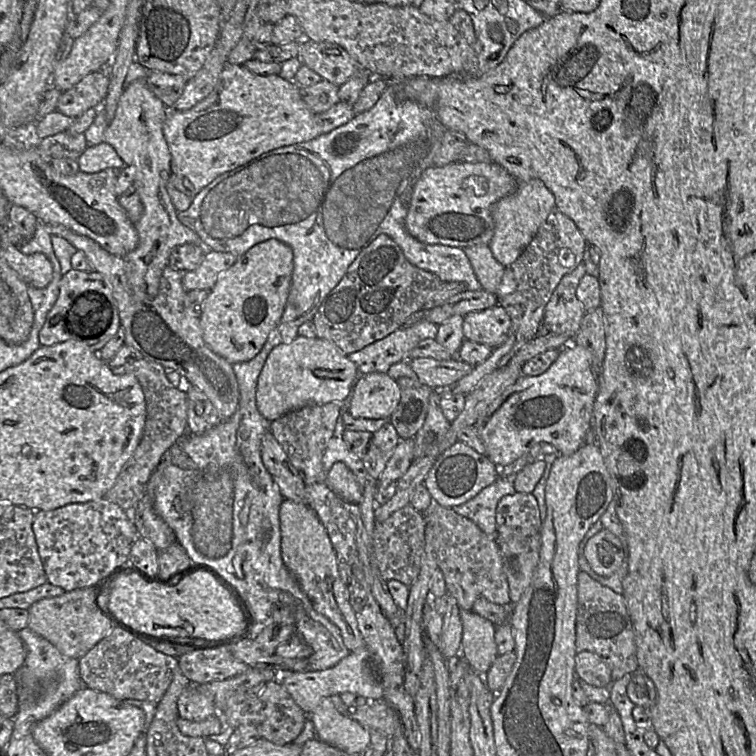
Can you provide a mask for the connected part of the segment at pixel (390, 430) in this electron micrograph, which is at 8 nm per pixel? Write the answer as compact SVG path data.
M390 422L372 434L367 452L362 458L369 478L379 480L400 439Z

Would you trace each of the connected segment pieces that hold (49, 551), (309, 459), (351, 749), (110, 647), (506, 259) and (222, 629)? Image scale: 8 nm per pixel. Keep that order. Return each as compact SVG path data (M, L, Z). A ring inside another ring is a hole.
M105 497L34 513L32 529L47 582L66 592L94 587L115 567L129 563L131 548L139 537L130 511Z
M329 402L309 404L271 421L270 433L283 447L290 463L299 471L306 484L313 482L326 484L326 472L322 458L340 415L342 415L341 404Z
M329 697L308 713L308 721L316 738L347 753L361 754L369 746L369 728L341 714Z
M115 627L87 654L79 659L79 674L84 687L101 691L119 700L158 703L167 691L178 668L178 658L154 649L129 631Z
M539 179L518 182L516 190L501 198L493 207L494 234L489 247L503 266L511 265L528 246L539 227L555 208L555 197Z
M137 571L118 576L104 590L105 605L131 628L161 638L190 637L216 641L240 631L243 611L237 601L212 574L196 571L175 586L147 582Z

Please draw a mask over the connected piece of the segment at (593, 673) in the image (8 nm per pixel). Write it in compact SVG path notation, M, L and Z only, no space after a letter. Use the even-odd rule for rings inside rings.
M581 651L576 654L575 671L577 678L589 685L607 687L612 682L609 666L591 651Z

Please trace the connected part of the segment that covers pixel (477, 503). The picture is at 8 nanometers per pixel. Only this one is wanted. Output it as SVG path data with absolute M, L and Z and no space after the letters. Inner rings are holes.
M517 473L499 477L493 484L482 489L471 500L452 507L453 510L472 520L487 535L495 536L497 529L496 508L500 499L516 492L514 481Z

